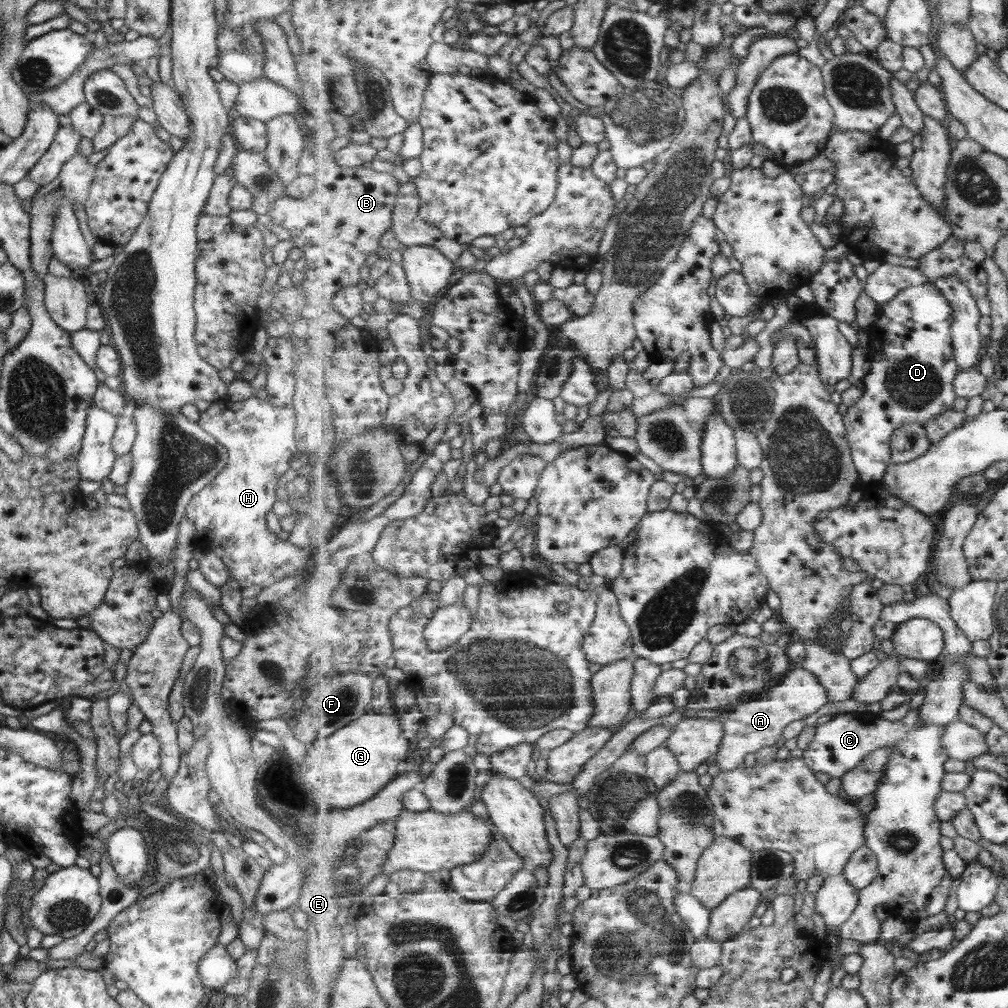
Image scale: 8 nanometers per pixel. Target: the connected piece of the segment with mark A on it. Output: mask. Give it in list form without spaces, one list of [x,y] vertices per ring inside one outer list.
[[[797,665],[782,678],[781,684],[766,688],[753,698],[741,701],[734,707],[725,708],[723,714],[716,717],[725,729],[725,736],[715,756],[716,764],[713,765],[713,771],[735,770],[745,762],[745,754],[759,752],[765,746],[775,746],[782,739],[787,726],[796,720],[804,720],[807,716],[815,714],[825,704],[829,704],[829,700],[827,689],[819,683],[817,676]]]

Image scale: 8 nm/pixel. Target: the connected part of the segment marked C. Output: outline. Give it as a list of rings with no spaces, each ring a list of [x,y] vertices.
[[[919,708],[909,710],[900,721],[885,720],[880,716],[873,716],[866,720],[860,713],[837,713],[825,724],[816,727],[816,732],[809,746],[803,750],[802,759],[815,772],[825,772],[831,777],[842,778],[844,774],[858,768],[867,756],[879,748],[894,746],[894,751],[887,763],[885,774],[874,792],[875,808],[867,816],[864,830],[866,845],[876,854],[878,860],[878,876],[871,886],[863,888],[859,894],[859,905],[853,917],[841,926],[839,935],[842,939],[857,940],[862,944],[878,942],[881,937],[881,924],[875,916],[875,908],[881,906],[890,915],[903,918],[914,923],[945,912],[949,890],[951,890],[951,872],[945,870],[943,864],[943,848],[941,848],[941,819],[936,813],[936,802],[942,793],[943,781],[946,778],[945,762],[949,760],[946,748],[942,743],[945,732],[944,726],[922,723]]]

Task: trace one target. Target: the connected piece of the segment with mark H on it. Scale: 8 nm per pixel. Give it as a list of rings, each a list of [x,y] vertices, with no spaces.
[[[255,396],[241,402],[211,402],[207,410],[200,412],[196,424],[209,434],[227,451],[228,460],[222,469],[184,508],[184,516],[194,524],[194,550],[208,551],[218,555],[222,563],[230,570],[231,579],[236,580],[240,588],[257,586],[267,588],[273,582],[294,576],[297,580],[308,572],[311,548],[295,548],[287,541],[279,541],[266,527],[266,514],[278,494],[277,482],[288,470],[297,444],[294,438],[295,410],[292,407],[275,407],[264,399]]]

